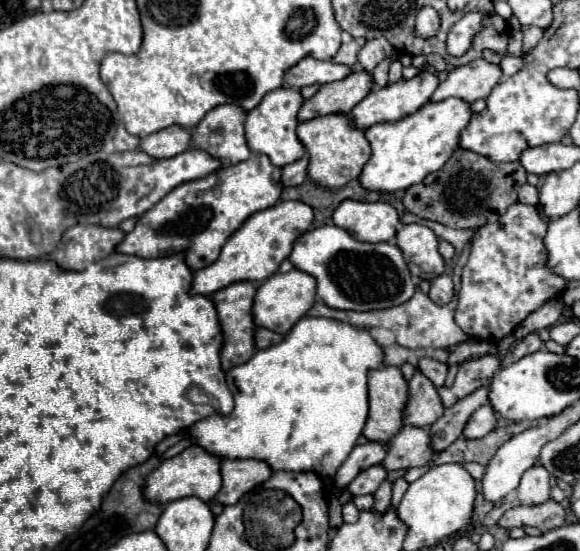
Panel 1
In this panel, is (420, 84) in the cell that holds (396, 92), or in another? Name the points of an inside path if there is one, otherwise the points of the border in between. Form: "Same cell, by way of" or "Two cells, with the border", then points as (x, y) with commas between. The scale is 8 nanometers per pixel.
Same cell, by way of (407, 90)

